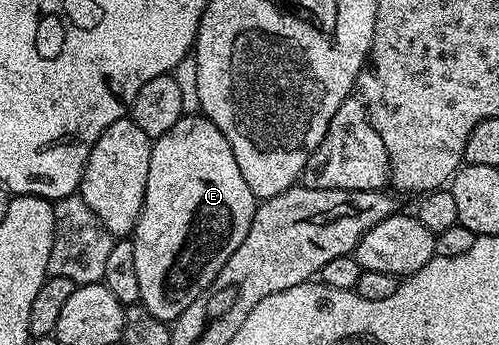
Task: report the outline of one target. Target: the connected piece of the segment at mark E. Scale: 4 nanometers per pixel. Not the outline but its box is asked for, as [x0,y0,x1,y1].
[130,113,256,324]

